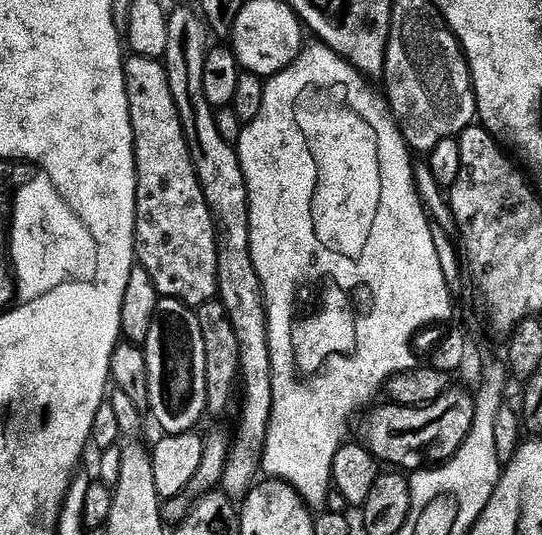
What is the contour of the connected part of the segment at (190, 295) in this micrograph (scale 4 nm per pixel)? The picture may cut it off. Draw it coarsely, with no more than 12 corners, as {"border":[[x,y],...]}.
{"border":[[157,58],[126,62],[134,252],[161,297],[218,298],[218,228]]}

